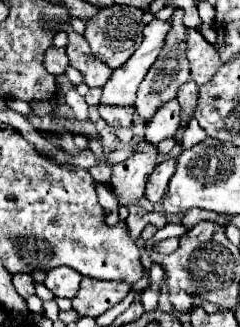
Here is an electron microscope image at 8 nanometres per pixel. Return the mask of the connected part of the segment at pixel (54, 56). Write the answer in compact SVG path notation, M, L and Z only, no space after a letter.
M55 46L47 48L45 58L43 58L43 66L49 74L55 74L55 76L63 74L65 68L69 66L69 60L65 58L65 48L55 48Z

